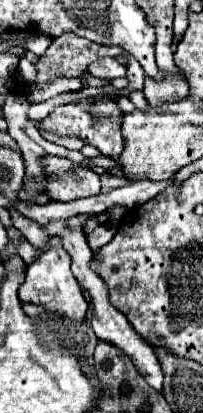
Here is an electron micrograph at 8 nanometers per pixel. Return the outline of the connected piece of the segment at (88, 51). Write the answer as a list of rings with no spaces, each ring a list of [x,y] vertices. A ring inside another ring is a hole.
[[[65,33],[55,37],[45,55],[35,63],[39,69],[37,83],[47,83],[53,77],[79,77],[95,59],[123,53],[127,53],[123,47],[107,47],[75,33]]]

